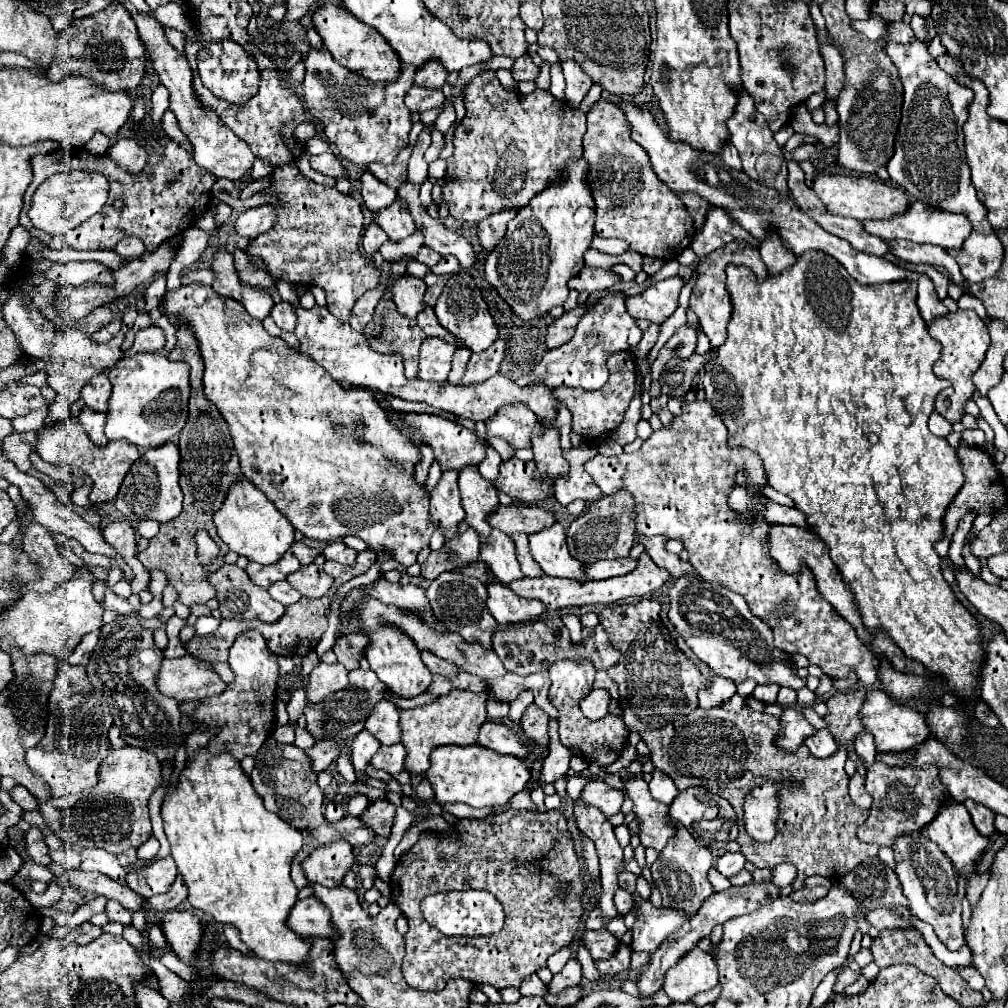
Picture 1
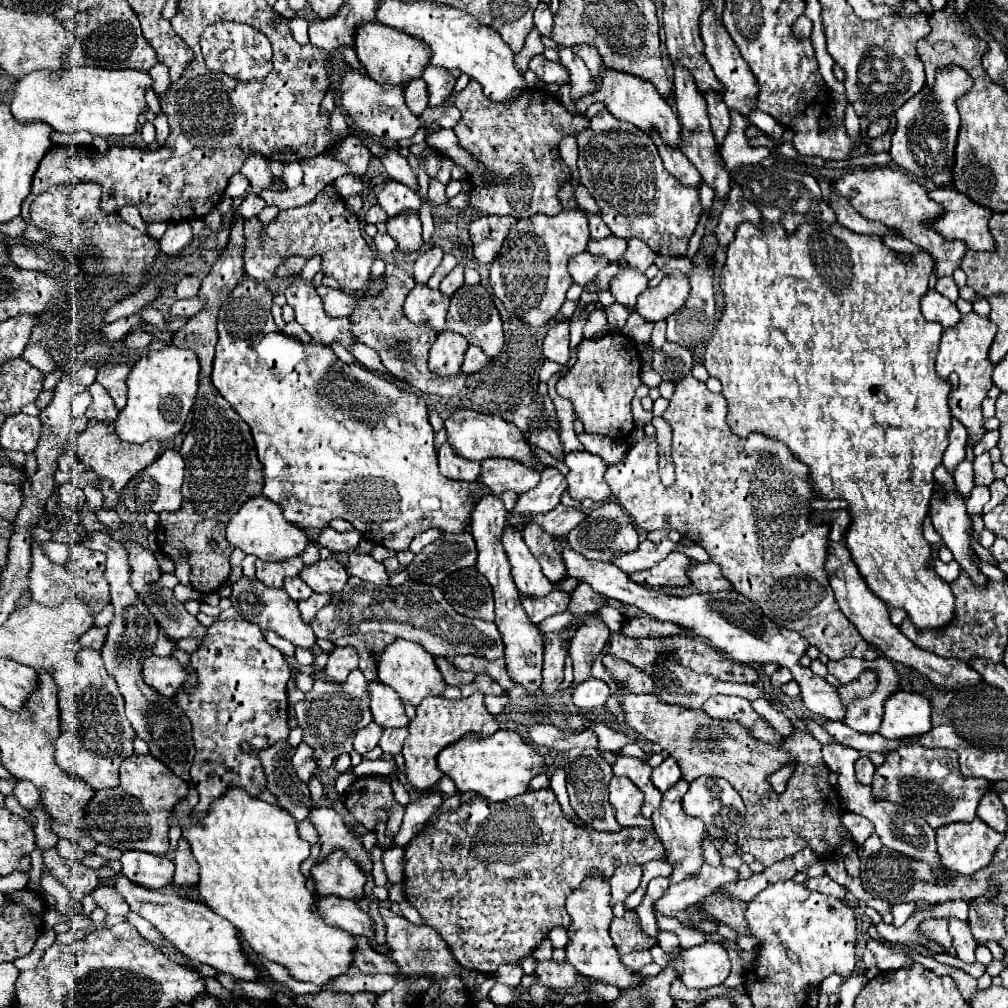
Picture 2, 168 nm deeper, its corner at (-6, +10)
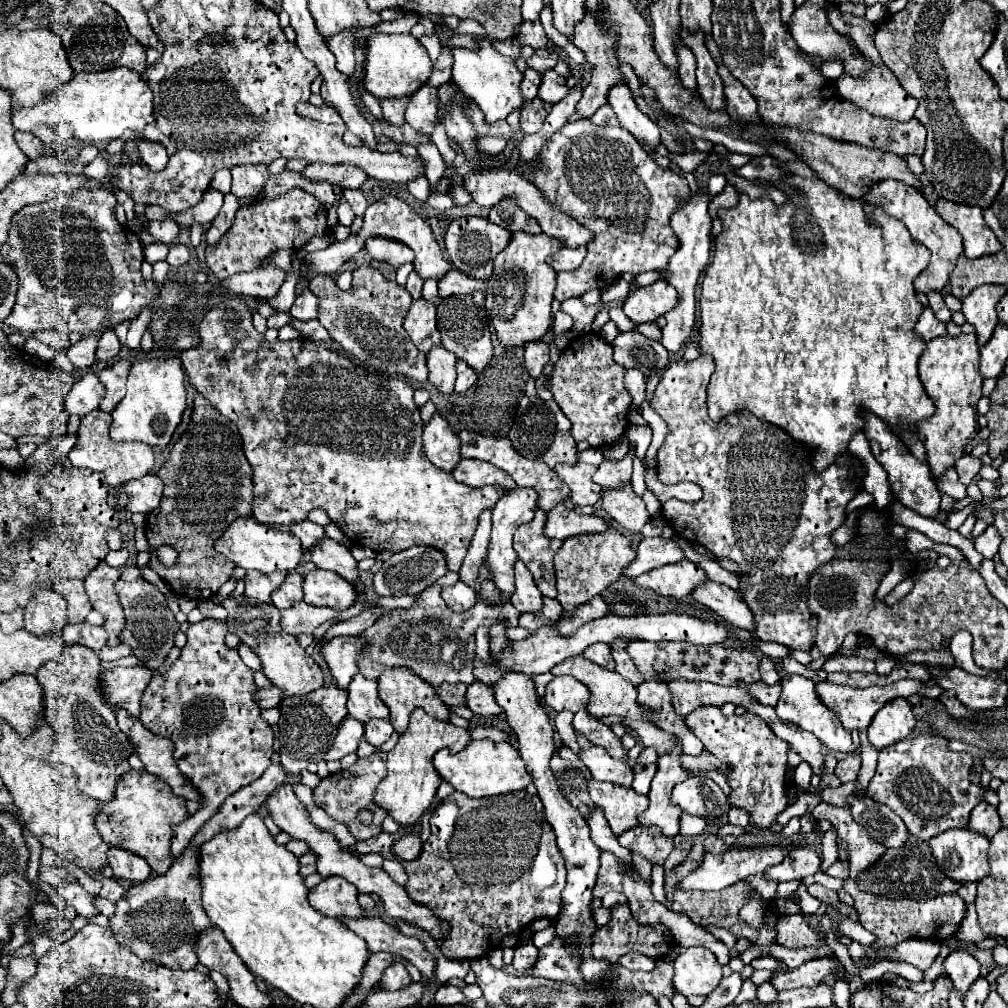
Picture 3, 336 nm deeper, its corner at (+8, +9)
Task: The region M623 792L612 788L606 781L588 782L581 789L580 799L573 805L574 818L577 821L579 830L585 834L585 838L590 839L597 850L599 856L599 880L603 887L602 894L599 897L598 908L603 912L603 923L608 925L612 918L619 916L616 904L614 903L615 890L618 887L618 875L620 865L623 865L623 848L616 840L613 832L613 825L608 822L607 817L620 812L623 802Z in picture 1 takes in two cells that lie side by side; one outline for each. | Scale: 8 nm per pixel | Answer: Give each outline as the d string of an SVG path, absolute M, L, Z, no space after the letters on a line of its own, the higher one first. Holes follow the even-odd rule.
M606 781L588 782L584 788L581 789L580 799L585 804L591 804L602 811L604 816L610 817L617 812L623 802L623 792L612 788Z
M578 799L573 805L574 818L577 821L579 830L585 834L585 838L590 839L597 850L599 856L599 880L601 881L601 886L603 887L602 894L599 897L598 908L603 912L603 923L608 925L608 922L612 918L619 916L616 904L614 903L615 890L618 887L618 875L620 865L623 865L623 848L616 840L615 833L613 832L613 825L608 822L607 816L602 814L602 811L591 806L591 804L585 804L582 799Z

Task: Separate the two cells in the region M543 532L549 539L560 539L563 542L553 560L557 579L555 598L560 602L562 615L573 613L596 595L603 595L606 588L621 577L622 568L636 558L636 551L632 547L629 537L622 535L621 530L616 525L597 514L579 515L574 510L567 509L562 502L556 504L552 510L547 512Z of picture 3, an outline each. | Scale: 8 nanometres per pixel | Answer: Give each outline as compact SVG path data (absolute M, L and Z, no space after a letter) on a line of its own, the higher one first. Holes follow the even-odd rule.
M558 503L547 512L543 532L549 539L560 539L576 535L601 533L608 529L610 521L597 514L579 515L572 509L567 509L563 503Z
M610 524L601 533L564 539L553 560L557 579L555 598L560 602L562 615L573 613L596 595L603 595L606 588L621 577L622 568L635 558L636 551L629 537L622 535L621 530L614 524Z

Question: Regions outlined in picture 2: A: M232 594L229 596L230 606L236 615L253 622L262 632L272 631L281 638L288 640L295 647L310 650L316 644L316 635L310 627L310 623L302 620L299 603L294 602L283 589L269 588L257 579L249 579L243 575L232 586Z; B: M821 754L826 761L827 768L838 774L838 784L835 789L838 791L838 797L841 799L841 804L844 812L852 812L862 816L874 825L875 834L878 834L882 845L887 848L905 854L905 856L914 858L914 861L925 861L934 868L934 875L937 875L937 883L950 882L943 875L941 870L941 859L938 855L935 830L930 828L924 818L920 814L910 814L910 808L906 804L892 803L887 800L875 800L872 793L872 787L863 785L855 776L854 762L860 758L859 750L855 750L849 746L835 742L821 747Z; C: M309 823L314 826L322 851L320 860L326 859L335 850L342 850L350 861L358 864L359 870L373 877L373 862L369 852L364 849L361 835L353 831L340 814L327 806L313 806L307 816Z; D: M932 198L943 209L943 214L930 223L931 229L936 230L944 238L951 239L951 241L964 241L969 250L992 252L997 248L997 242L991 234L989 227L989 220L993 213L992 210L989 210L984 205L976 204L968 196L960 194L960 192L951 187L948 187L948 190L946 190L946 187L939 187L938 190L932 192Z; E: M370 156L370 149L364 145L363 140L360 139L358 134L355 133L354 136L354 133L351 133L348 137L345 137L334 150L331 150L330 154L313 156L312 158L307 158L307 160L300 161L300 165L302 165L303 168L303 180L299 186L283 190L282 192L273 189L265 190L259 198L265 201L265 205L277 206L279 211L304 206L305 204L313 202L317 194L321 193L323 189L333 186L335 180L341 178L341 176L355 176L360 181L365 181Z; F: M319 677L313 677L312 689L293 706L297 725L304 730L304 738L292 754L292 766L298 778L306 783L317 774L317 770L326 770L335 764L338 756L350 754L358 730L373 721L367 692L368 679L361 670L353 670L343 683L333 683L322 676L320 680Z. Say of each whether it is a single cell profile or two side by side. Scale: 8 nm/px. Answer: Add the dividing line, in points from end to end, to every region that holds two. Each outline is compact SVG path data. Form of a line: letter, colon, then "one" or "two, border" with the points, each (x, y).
A: one
B: one
C: one
D: one
E: two, border (330, 155), (340, 159), (355, 173), (366, 173)
F: two, border (302, 743), (305, 743), (313, 750), (312, 756), (316, 761), (317, 769)

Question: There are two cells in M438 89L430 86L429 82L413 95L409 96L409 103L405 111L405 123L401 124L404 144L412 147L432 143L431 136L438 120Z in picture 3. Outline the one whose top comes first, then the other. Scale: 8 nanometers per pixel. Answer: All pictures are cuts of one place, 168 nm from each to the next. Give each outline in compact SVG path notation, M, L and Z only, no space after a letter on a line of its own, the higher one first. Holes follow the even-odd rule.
M429 82L413 95L409 96L409 103L405 111L405 122L415 131L423 132L423 135L433 135L435 125L440 122L438 120L438 89L436 86L430 86Z
M407 122L401 124L401 132L404 137L404 144L412 147L432 143L433 140L429 135L423 135L423 132L415 131Z

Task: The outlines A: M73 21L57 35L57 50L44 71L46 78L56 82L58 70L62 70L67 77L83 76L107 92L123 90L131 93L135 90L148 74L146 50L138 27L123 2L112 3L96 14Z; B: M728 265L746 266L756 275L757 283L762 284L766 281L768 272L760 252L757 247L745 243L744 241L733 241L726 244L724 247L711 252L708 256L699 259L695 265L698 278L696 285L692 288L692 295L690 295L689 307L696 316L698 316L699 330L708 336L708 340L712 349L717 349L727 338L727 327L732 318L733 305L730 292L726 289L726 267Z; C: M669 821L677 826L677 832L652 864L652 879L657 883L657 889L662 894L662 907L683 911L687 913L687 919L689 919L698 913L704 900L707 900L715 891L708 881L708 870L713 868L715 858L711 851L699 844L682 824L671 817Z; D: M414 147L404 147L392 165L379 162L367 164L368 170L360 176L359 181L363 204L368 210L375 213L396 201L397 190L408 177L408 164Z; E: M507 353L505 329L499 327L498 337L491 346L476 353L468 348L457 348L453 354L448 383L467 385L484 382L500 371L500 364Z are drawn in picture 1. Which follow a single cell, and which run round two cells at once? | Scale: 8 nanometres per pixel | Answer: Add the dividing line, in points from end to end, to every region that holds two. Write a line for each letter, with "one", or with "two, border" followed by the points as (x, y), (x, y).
A: one
B: one
C: one
D: two, border (368, 169), (377, 179), (396, 191)
E: two, border (473, 352), (467, 360), (466, 369), (461, 376), (460, 383)

